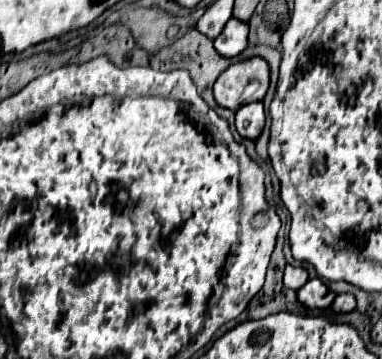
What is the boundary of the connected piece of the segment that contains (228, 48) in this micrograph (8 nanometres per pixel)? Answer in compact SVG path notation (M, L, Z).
M234 17L224 25L220 37L214 39L216 51L224 57L236 57L246 49L246 45L248 45L248 23Z

